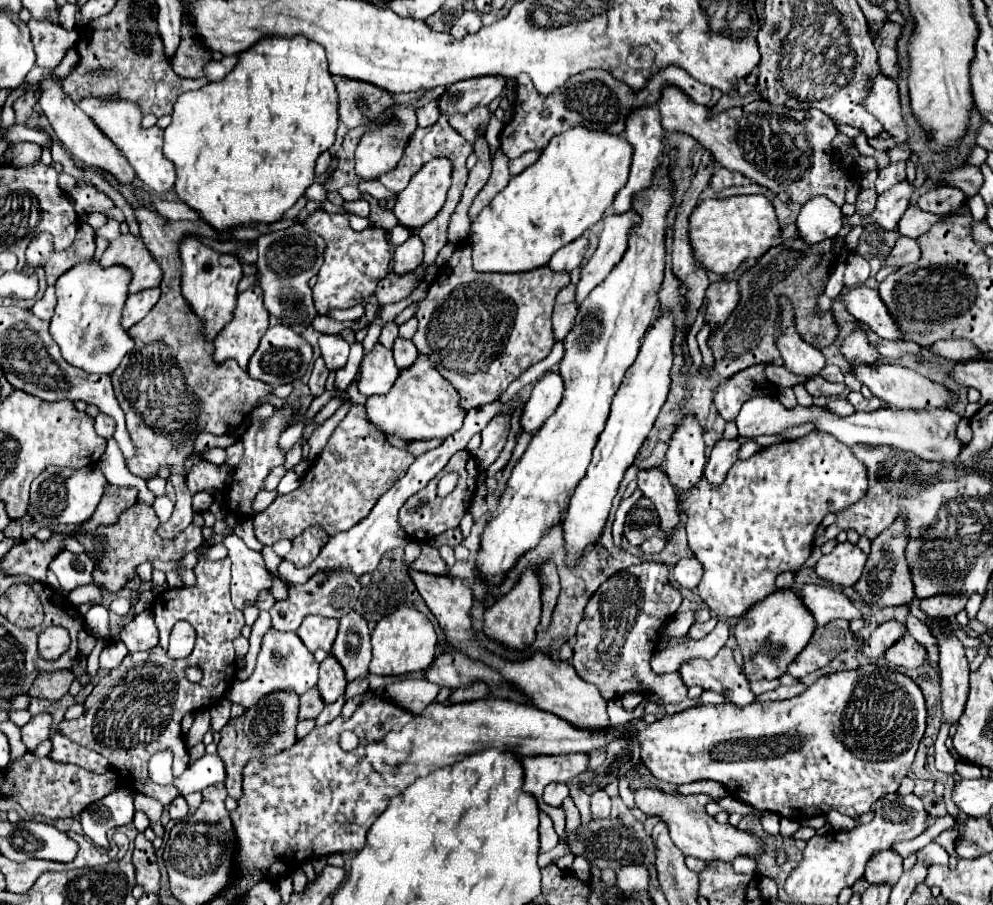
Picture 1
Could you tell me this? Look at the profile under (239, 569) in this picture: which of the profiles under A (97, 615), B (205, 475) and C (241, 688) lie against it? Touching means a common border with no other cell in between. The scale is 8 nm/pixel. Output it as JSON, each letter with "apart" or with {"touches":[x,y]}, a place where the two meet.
{"A":"apart","B":"apart","C":"apart"}

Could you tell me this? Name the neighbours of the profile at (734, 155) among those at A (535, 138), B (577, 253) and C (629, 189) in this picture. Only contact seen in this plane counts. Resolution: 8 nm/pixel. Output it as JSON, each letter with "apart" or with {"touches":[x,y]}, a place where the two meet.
{"A":{"touches":[682,94]},"B":"apart","C":{"touches":[660,117]}}

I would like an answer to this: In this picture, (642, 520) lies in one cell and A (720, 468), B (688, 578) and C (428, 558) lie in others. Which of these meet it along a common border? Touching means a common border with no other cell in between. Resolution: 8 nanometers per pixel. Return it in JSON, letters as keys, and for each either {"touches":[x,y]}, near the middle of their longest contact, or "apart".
{"A":"apart","B":"apart","C":"apart"}

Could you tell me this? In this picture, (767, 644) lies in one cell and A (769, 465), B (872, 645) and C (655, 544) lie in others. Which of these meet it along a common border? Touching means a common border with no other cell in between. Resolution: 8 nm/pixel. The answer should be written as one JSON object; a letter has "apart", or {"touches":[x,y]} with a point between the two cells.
{"A":{"touches":[756,603]},"B":"apart","C":"apart"}

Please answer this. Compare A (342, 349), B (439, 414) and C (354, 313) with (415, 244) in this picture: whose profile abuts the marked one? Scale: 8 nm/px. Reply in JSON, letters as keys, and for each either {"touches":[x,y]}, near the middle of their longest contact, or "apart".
{"A":"apart","B":"apart","C":"apart"}

